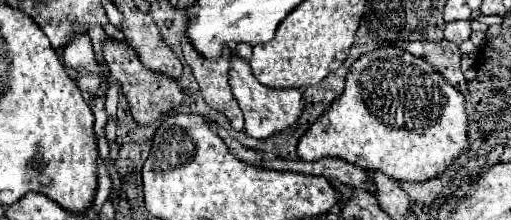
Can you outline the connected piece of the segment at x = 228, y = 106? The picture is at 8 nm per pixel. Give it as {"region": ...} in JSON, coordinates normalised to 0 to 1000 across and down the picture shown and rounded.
{"region":[[[360,159],[356,241],[364,286],[376,305],[376,332],[391,386],[391,414],[403,468],[415,495],[438,514],[462,595],[477,595],[477,532],[446,377],[446,314],[450,314],[450,259],[454,259],[446,214],[434,223],[434,250],[427,268],[403,268],[380,223],[372,177]]]}

